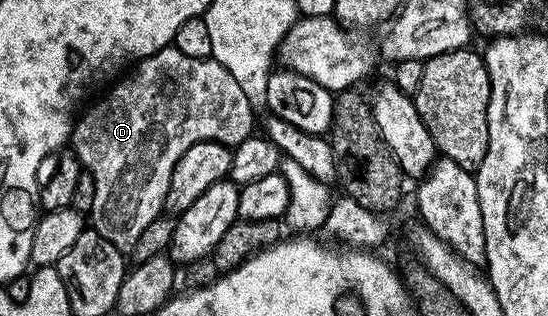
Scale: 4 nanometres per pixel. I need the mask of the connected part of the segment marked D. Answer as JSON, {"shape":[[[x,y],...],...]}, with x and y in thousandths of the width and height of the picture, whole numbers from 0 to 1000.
{"shape":[[[318,142],[297,149],[268,187],[252,190],[241,250],[224,250],[203,288],[197,313],[181,313],[159,354],[139,373],[126,443],[128,475],[144,500],[144,522],[170,560],[170,661],[162,674],[164,715],[192,763],[206,763],[221,797],[237,797],[250,775],[250,750],[272,699],[299,677],[301,611],[308,611],[308,560],[339,478],[367,446],[396,446],[418,468],[460,437],[467,342],[447,307],[440,269],[425,256],[418,218],[394,187],[338,180]]]}

